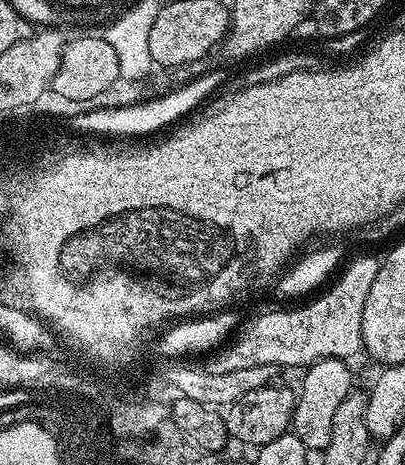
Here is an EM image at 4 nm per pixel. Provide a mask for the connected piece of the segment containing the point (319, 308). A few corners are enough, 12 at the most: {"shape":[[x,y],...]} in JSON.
{"shape":[[378,256],[306,307],[265,311],[204,371],[304,369],[360,356]]}

